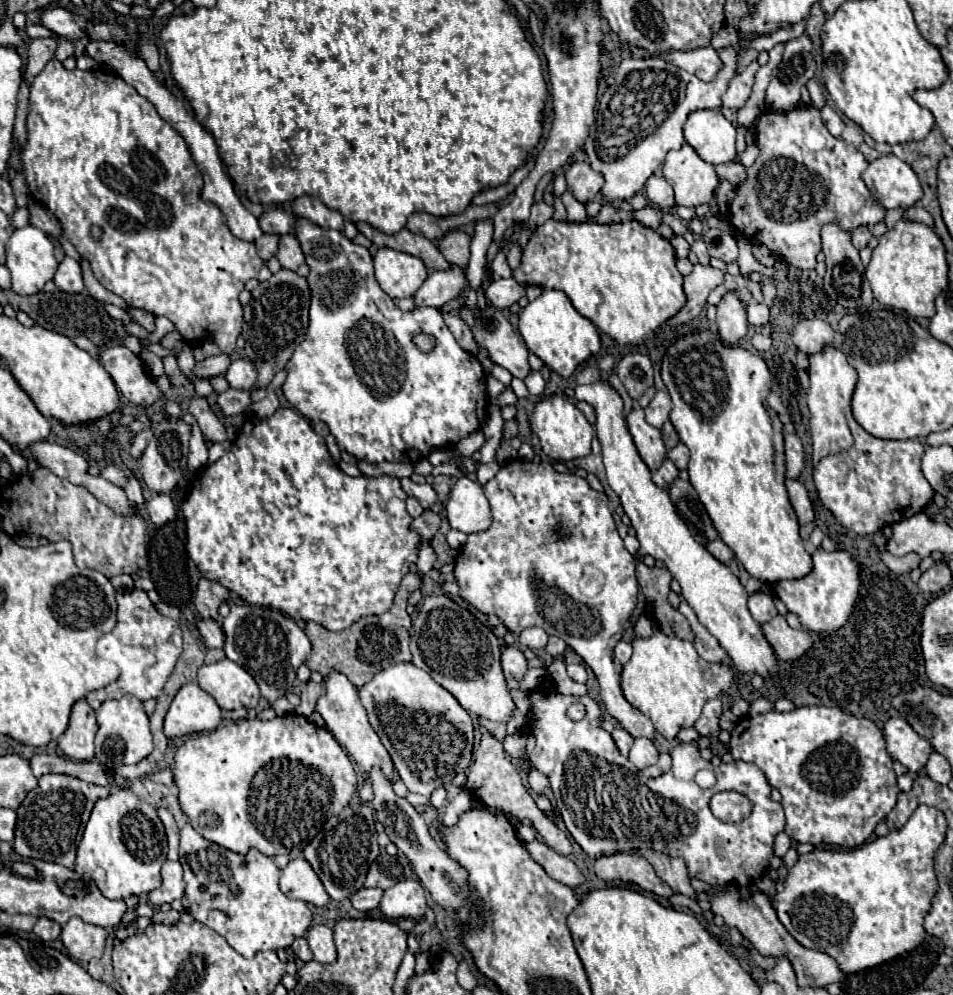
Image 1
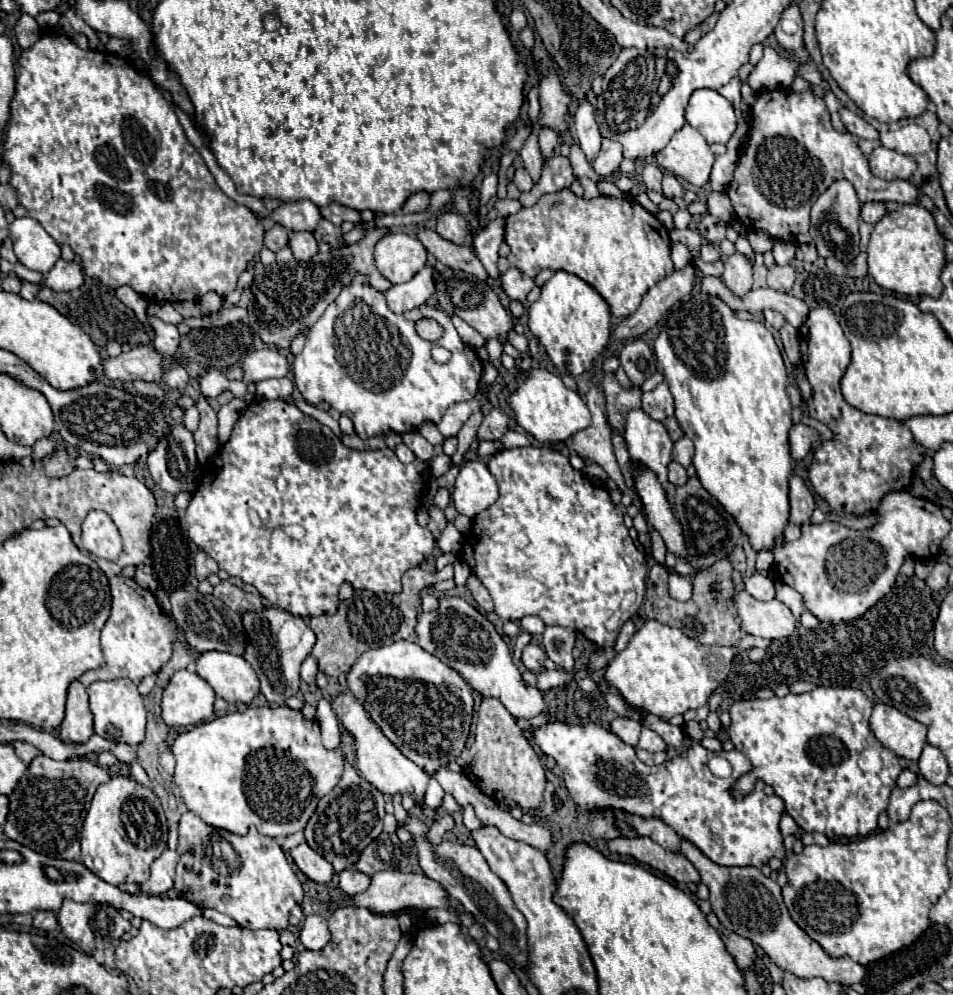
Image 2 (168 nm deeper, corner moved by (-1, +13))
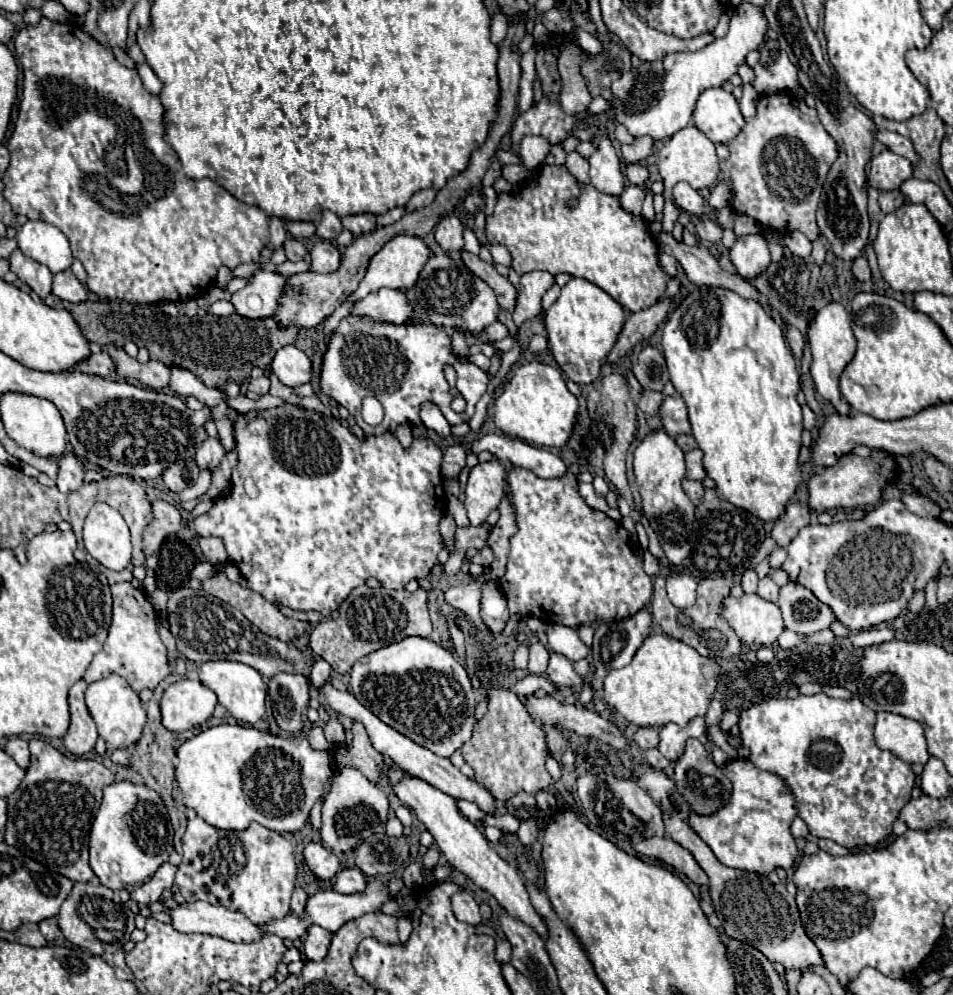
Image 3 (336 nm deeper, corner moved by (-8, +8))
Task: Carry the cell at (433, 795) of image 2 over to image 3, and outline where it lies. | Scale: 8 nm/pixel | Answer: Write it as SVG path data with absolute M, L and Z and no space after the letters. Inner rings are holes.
M458 801L456 807L458 807L458 811L460 811L466 819L470 819L472 823L478 823L478 821L482 821L482 819L486 817L486 813L482 813L482 811L480 811L474 803L470 803L470 801Z

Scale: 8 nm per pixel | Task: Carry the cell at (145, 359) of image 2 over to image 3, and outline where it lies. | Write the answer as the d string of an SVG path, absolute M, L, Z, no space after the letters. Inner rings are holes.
M100 349L100 351L94 351L86 361L76 365L76 371L92 373L92 375L98 375L98 377L106 379L116 371L116 363L112 363L112 357L108 355L108 351Z

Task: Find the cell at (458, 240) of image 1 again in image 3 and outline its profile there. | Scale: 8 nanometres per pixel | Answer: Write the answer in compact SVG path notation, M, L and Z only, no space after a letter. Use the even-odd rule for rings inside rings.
M446 215L434 229L436 241L444 251L460 251L464 247L464 225L456 215Z

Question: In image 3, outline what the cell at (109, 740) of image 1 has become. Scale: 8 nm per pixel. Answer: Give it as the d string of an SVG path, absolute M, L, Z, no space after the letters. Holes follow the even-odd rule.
M110 675L106 679L90 683L86 689L86 705L88 705L92 719L98 725L98 735L106 741L110 749L130 747L142 739L142 729L146 723L144 705L138 693L132 691L132 687L128 687L128 683L122 677Z

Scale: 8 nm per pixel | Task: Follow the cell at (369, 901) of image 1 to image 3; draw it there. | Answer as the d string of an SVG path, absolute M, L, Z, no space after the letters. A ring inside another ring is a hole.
M358 867L352 869L342 869L336 877L334 889L338 893L360 893L366 889L366 879Z

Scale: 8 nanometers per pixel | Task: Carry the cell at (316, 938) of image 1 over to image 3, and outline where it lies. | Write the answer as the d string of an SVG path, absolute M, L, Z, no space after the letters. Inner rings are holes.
M312 925L306 933L306 943L304 943L304 953L310 961L320 961L326 957L328 947L330 947L332 933L322 929L320 925Z

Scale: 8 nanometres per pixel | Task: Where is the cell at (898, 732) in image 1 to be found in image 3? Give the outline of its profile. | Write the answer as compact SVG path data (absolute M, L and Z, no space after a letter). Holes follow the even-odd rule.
M884 711L878 713L874 735L880 749L892 751L906 763L926 763L930 757L926 749L924 727L908 717Z

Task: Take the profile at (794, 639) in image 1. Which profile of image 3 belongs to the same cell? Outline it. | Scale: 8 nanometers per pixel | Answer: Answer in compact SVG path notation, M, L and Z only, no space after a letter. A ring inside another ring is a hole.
M744 593L740 599L728 597L724 601L722 617L746 645L772 647L772 643L784 631L780 607L758 595Z

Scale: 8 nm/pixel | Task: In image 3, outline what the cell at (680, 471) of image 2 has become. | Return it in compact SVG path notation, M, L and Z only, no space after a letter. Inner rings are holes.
M684 479L682 487L684 487L684 493L690 497L690 501L692 501L692 503L700 503L700 499L702 499L702 495L704 495L704 487L702 487L702 483L700 483L700 481Z

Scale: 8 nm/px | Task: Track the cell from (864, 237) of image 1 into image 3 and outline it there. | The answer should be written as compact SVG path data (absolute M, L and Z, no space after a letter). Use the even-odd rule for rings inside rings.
M882 191L882 193L880 193L878 203L880 203L882 213L884 213L884 215L888 215L888 213L896 211L896 209L904 203L904 197L902 197L902 193L900 193L900 191Z

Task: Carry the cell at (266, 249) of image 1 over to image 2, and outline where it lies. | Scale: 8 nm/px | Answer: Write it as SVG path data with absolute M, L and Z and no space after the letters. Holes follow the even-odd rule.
M275 224L267 234L265 234L265 246L273 252L287 248L289 246L289 234L281 224Z

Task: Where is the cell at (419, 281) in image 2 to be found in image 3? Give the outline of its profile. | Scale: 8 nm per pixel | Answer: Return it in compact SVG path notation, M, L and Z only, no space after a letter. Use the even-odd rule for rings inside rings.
M380 289L358 301L352 313L368 315L378 321L406 323L412 319L412 303L404 299L404 289Z

